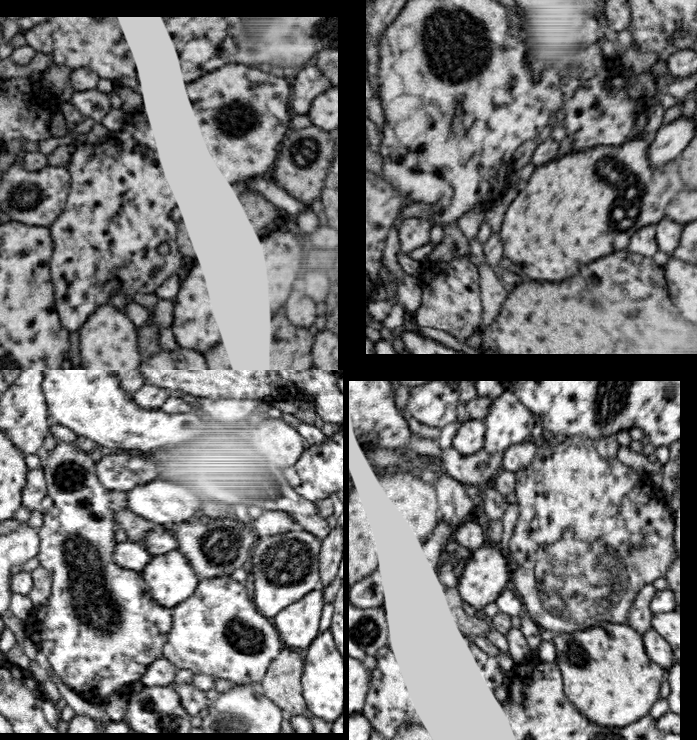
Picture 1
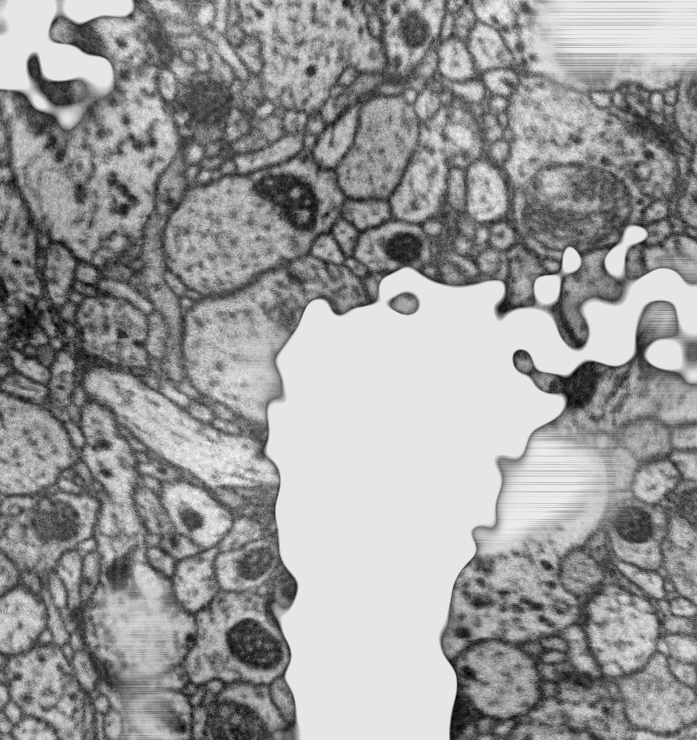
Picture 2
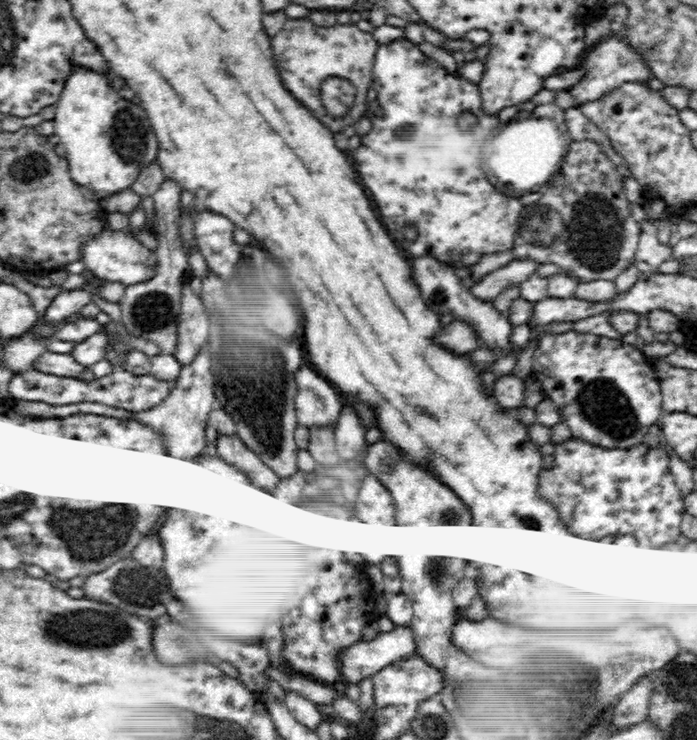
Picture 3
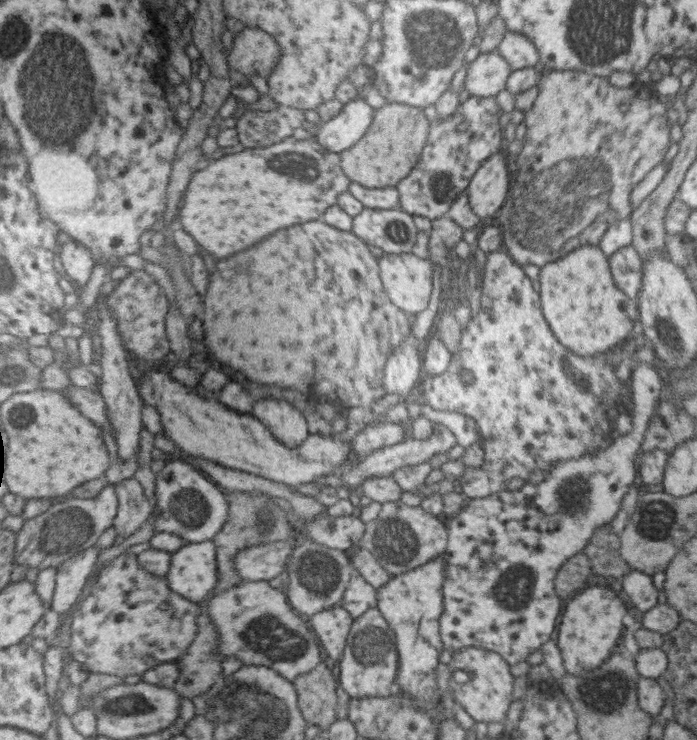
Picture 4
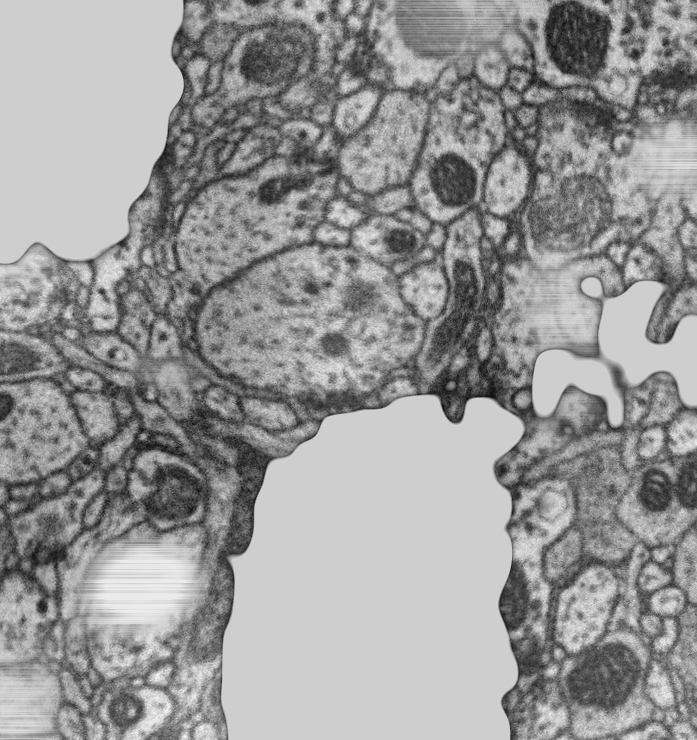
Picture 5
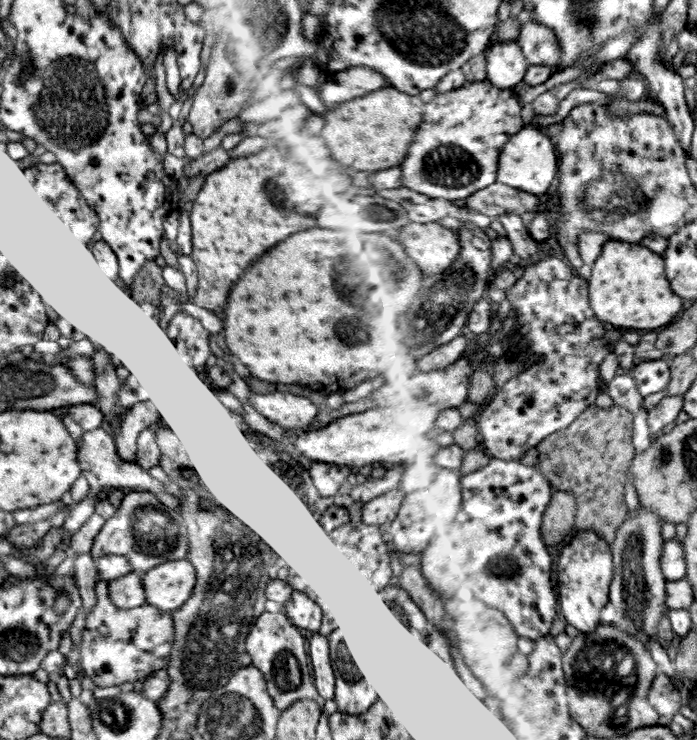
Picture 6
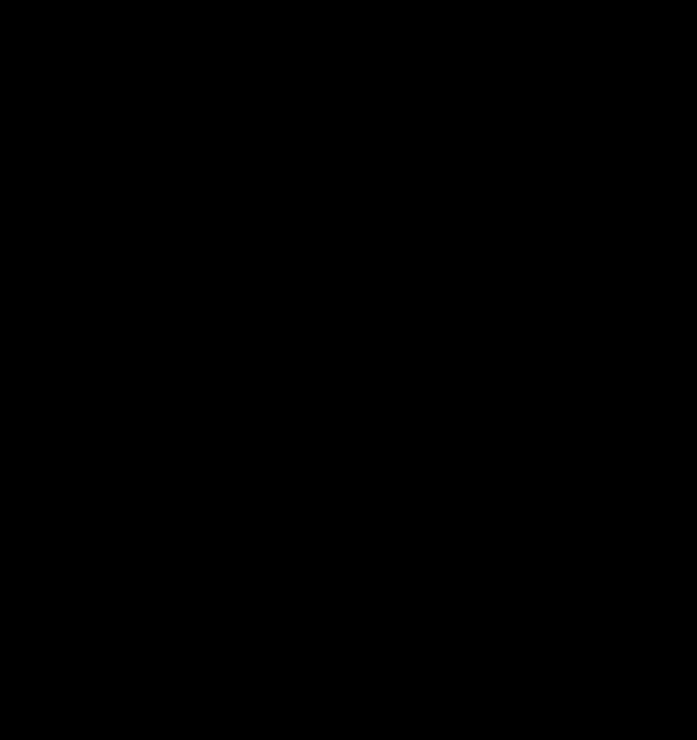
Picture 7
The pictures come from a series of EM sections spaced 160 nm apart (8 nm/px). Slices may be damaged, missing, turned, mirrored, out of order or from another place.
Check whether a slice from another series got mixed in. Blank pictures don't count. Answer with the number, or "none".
3

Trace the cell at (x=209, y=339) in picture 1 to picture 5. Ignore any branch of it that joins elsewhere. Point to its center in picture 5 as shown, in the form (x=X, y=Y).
(x=582, y=608)

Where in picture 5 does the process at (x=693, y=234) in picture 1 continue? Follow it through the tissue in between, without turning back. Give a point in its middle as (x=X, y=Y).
(x=385, y=237)

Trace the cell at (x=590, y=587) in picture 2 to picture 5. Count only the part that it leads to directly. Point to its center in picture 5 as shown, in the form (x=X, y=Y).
(x=567, y=550)

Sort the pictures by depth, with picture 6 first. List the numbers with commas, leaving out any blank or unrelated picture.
6, 5, 4, 2, 1

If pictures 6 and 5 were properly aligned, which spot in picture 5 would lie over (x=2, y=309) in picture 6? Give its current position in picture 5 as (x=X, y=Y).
(x=19, y=287)

